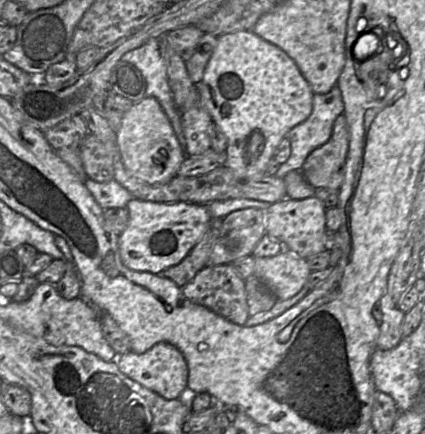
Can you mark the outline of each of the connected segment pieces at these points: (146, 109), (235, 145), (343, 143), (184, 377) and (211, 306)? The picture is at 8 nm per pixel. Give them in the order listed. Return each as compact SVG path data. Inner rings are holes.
M145 96L134 102L121 119L116 131L117 146L125 169L135 178L148 184L166 183L177 176L187 155L165 114L160 102Z
M251 30L219 36L203 77L196 85L201 103L226 137L224 166L240 180L264 173L281 140L294 126L304 122L312 111L314 93L293 59Z
M343 113L335 120L330 139L313 150L305 160L301 173L315 189L339 190L345 176L349 149L349 127Z
M160 342L142 354L128 351L119 356L118 369L141 386L166 400L179 399L188 383L188 366L183 354L172 344Z
M231 264L206 265L181 290L192 303L203 306L234 324L244 325L250 317L246 301L245 280L237 274Z

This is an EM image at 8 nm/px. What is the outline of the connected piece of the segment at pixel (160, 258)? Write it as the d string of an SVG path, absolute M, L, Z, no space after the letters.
M131 199L126 207L129 220L126 229L119 235L119 251L122 263L131 270L160 274L178 264L193 248L212 219L204 204L191 202L158 203Z

